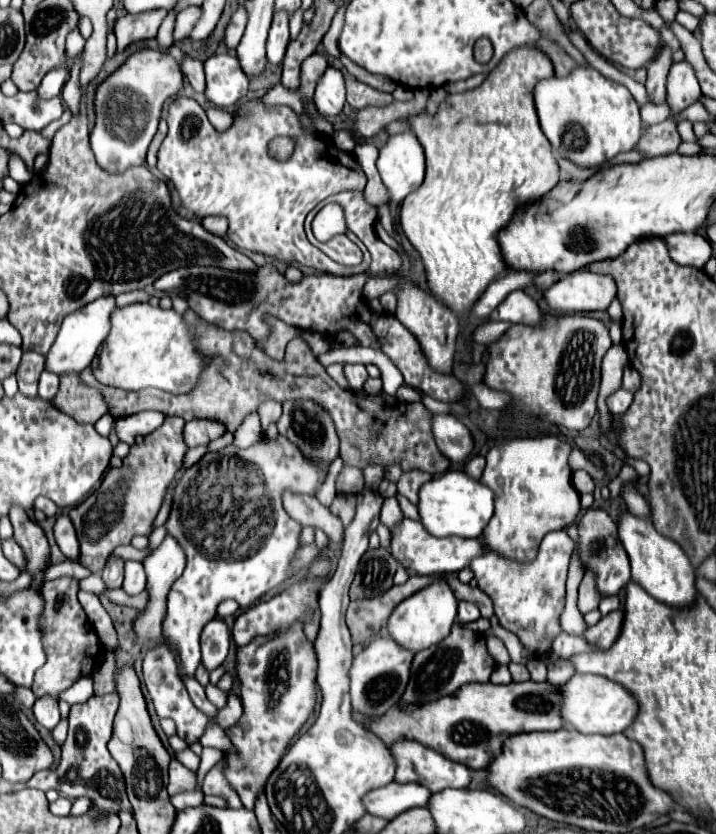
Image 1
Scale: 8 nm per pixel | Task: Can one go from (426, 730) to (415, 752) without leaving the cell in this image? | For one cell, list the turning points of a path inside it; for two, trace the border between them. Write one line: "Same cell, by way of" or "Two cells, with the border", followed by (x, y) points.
Two cells, with the border (389, 745), (404, 739), (419, 741), (426, 745), (426, 747), (431, 747), (443, 753), (451, 760), (463, 763), (470, 769)

